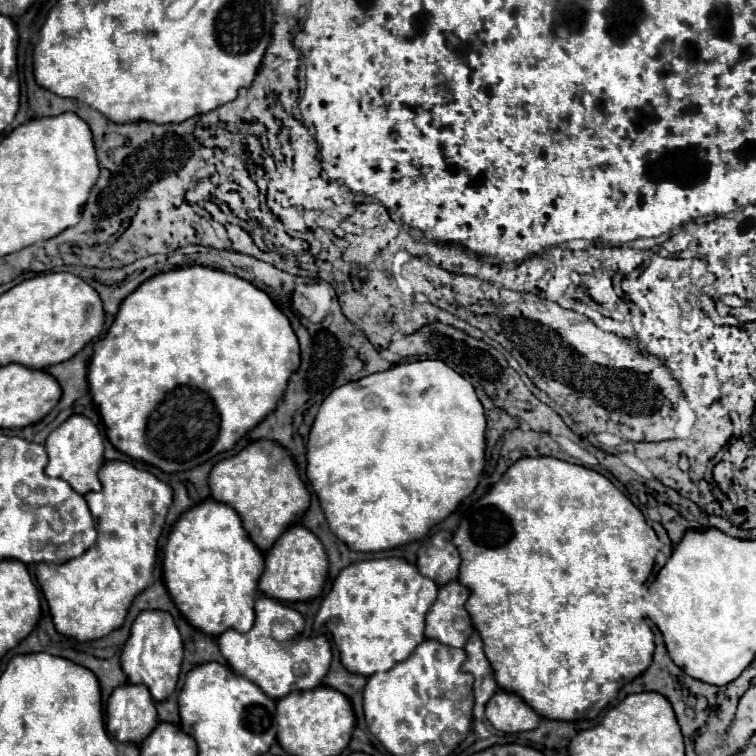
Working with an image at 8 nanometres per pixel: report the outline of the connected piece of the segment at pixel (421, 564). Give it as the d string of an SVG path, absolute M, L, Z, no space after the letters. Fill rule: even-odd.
M450 532L432 534L420 546L416 566L418 572L422 572L422 576L434 580L438 586L456 580L460 568L460 554L458 548L452 544L452 534Z

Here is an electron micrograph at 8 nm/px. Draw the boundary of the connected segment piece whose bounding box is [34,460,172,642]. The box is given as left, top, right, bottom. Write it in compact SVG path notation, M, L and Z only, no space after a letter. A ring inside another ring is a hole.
M120 460L104 462L104 466L98 472L98 478L102 482L102 490L88 492L84 496L96 520L96 528L98 528L96 544L90 550L86 550L80 558L68 560L64 564L42 562L36 566L36 572L34 572L48 600L56 630L62 636L74 638L78 642L98 640L98 638L108 636L112 630L118 630L124 624L124 618L128 614L128 608L132 606L132 600L152 584L152 568L156 560L158 536L162 534L168 506L172 504L172 488L168 484L160 482L154 474L146 470L134 468L128 462L120 462Z

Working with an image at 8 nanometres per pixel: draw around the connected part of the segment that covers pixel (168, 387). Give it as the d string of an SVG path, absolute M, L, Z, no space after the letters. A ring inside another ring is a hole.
M182 266L182 268L148 278L120 304L120 310L108 334L102 340L98 340L94 346L94 356L88 368L88 384L90 384L92 400L98 406L98 412L106 426L106 436L116 450L124 452L134 460L152 464L162 472L180 472L180 470L196 468L220 452L232 450L246 432L250 432L276 408L288 384L288 378L292 372L298 370L298 364L300 364L300 348L298 348L294 330L290 328L290 322L286 320L286 316L274 306L270 296L266 296L266 292L262 292L248 280L242 280L222 270L214 270L206 266Z

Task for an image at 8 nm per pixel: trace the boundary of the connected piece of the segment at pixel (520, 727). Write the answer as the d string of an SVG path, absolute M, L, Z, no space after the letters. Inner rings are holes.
M498 690L486 704L486 718L490 724L506 734L534 730L540 722L540 716L518 696Z

